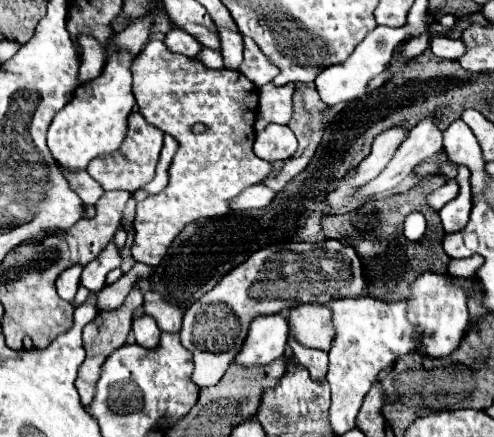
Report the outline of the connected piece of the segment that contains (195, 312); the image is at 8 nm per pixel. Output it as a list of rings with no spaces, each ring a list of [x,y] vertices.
[[[262,248],[258,252],[254,252],[246,262],[242,262],[240,266],[232,268],[208,294],[204,294],[200,300],[196,300],[184,314],[184,324],[180,330],[180,338],[182,338],[182,346],[188,348],[194,354],[194,374],[192,374],[192,382],[200,388],[206,386],[214,386],[220,382],[220,378],[226,374],[228,366],[234,362],[236,354],[240,352],[246,334],[248,334],[248,326],[250,322],[258,316],[258,314],[272,314],[272,312],[284,312],[290,308],[296,308],[300,304],[306,302],[320,302],[320,304],[328,304],[330,300],[336,298],[356,298],[364,294],[366,288],[366,280],[364,280],[364,272],[362,272],[362,264],[356,256],[356,252],[350,248],[350,258],[342,258],[342,256],[328,256],[324,252],[292,252],[292,256],[284,254],[278,256],[282,250],[286,248]]]

